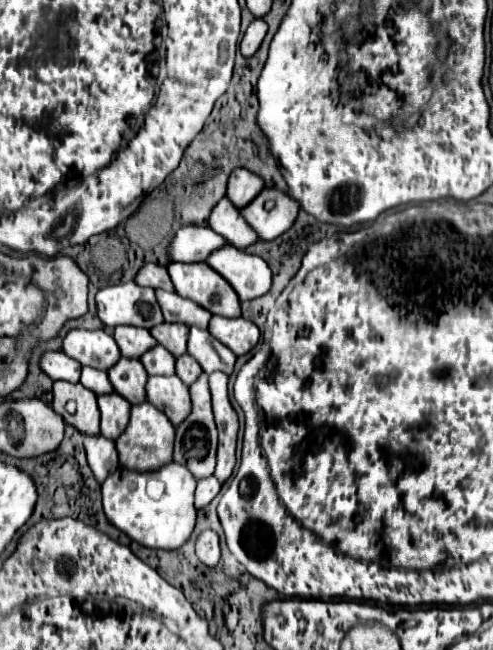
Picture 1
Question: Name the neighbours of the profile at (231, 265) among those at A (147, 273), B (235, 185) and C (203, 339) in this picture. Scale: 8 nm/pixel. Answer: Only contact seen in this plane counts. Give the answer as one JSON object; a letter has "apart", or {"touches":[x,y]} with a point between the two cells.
{"A":"apart","B":"apart","C":"apart"}

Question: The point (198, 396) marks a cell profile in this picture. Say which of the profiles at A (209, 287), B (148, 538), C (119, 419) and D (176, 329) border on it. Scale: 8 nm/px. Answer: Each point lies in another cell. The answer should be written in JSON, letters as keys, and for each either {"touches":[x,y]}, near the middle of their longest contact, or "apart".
{"A":"apart","B":{"touches":[186,467]},"C":"apart","D":"apart"}

